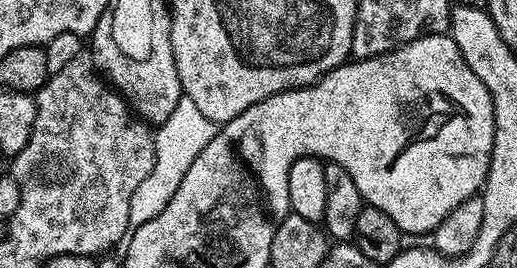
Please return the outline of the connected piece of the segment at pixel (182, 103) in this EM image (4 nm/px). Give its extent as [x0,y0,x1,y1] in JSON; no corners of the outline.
[129,97,217,228]

